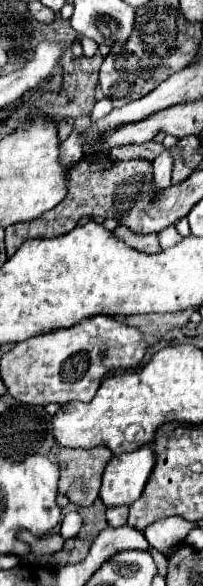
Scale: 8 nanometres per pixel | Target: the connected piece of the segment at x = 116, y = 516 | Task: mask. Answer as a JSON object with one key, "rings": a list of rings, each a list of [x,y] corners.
{"rings":[[[117,506],[117,508],[109,508],[107,510],[107,522],[109,522],[111,528],[125,526],[127,524],[127,516],[129,516],[129,508],[127,506]]]}

